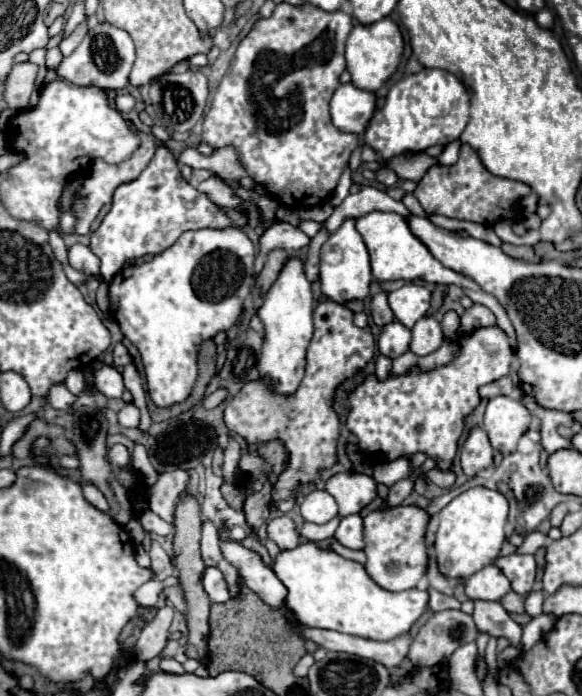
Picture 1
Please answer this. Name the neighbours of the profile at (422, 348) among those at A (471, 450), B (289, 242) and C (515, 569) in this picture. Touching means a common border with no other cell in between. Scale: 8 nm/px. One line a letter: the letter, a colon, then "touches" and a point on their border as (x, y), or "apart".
A: apart
B: apart
C: apart

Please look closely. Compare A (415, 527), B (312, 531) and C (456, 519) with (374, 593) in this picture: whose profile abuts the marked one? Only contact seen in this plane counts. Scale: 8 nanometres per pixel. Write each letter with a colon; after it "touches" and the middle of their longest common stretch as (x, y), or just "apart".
A: touches (381, 586)
B: touches (314, 541)
C: apart

